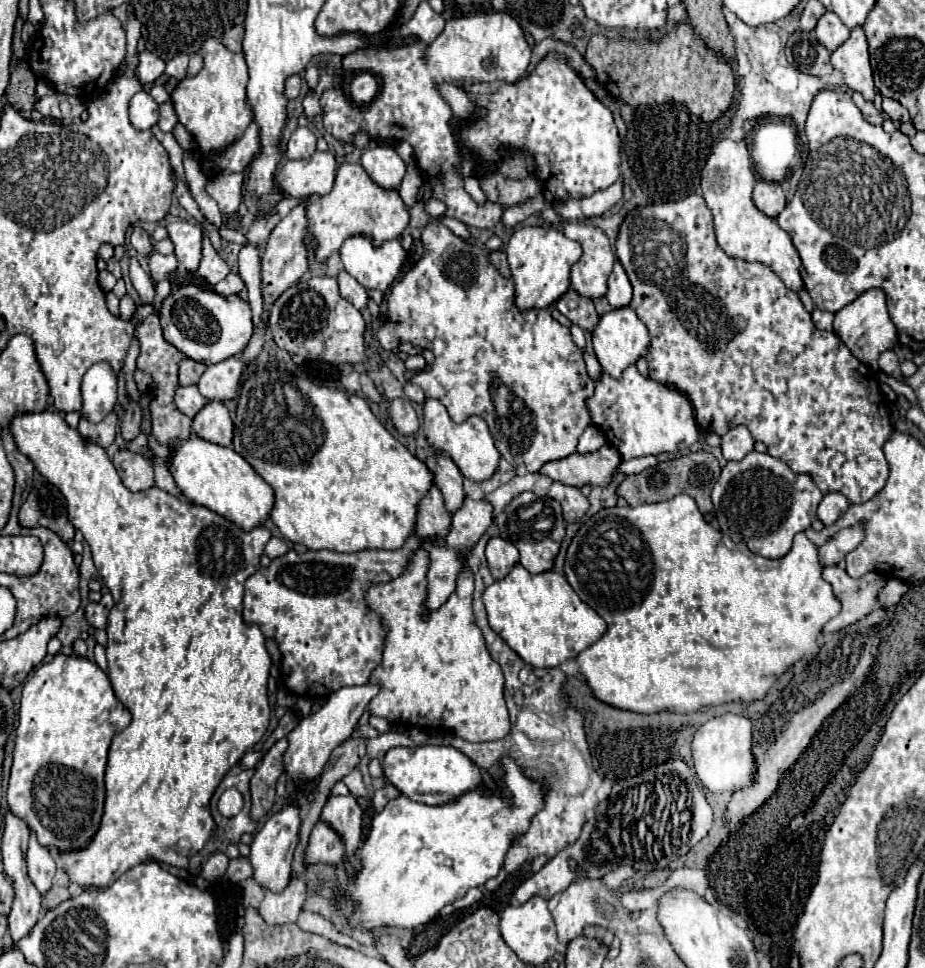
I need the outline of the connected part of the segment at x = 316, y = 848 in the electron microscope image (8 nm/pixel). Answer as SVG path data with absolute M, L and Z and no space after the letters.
M317 822L307 846L307 862L327 862L327 864L339 864L345 856L345 846L339 834L327 826L325 822Z

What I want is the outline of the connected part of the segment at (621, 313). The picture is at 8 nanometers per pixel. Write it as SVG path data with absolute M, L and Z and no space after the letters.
M619 308L619 310L611 310L607 314L601 316L597 328L593 330L593 346L595 346L595 354L597 360L601 362L603 370L613 376L619 378L619 374L635 364L639 358L643 358L649 350L649 332L647 326L637 318L637 314L631 308Z

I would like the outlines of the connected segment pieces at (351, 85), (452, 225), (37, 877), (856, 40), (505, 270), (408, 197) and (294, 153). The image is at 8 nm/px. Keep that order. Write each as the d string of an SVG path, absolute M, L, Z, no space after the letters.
M355 72L347 82L347 94L357 106L369 106L379 92L379 80L371 72Z
M443 216L440 218L441 222L447 226L455 235L461 238L470 238L471 234L467 225L463 224L461 221L455 220Z
M31 832L29 838L27 866L29 866L29 878L33 880L37 890L45 894L51 888L51 880L55 876L55 856L53 850L47 850L47 846L41 846L37 842L35 832Z
M863 28L851 30L849 40L831 54L831 66L843 74L845 84L851 90L861 92L865 100L875 98L877 90L873 84L873 70L869 62L867 40L865 40Z
M497 250L497 252L491 252L489 254L489 260L491 260L491 264L505 276L505 278L509 278L511 276L511 272L509 272L509 264L507 264L507 256L505 256L505 252L501 252L501 250Z
M413 160L407 162L407 174L405 174L405 180L403 180L401 188L399 188L399 196L401 196L401 200L405 202L407 210L413 208L415 196L417 196L417 190L419 190L421 184L423 184L423 182L421 182L421 176L417 174L417 164L415 164Z
M297 128L289 142L287 142L287 150L285 150L285 158L287 160L299 160L299 158L309 158L315 152L315 134L309 128Z

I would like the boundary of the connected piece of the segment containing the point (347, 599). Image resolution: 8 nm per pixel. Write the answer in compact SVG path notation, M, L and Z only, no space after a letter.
M411 536L403 548L399 550L361 550L355 554L339 554L339 552L331 552L331 550L317 550L317 552L305 552L305 554L297 554L295 550L289 550L287 554L273 558L271 564L267 568L259 568L251 578L247 578L245 582L245 596L243 596L243 620L247 624L257 624L263 634L267 638L273 638L281 650L281 674L285 680L285 686L297 694L297 696L305 696L305 698L315 698L315 696L331 696L335 690L343 688L343 686L353 686L353 684L367 684L369 682L369 674L371 670L375 670L381 662L383 656L383 636L385 636L385 628L381 626L381 618L367 608L365 604L365 592L369 586L373 584L381 584L381 582L389 582L391 578L397 578L399 574L403 574L413 550L419 546L421 542L417 540L417 536Z

